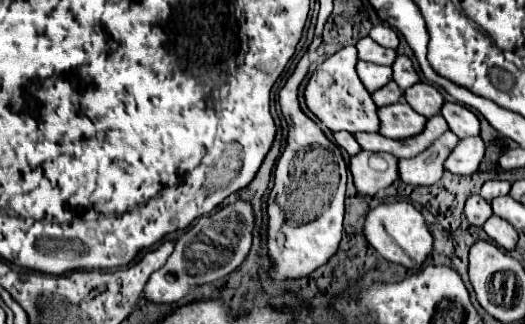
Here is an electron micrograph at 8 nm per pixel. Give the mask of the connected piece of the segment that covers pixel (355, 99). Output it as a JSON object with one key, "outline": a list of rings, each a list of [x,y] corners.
{"outline":[[[344,47],[332,57],[328,57],[310,77],[304,97],[310,111],[322,121],[330,131],[378,131],[378,107],[372,103],[372,95],[362,87],[362,81],[356,73],[358,51],[356,47]]]}

